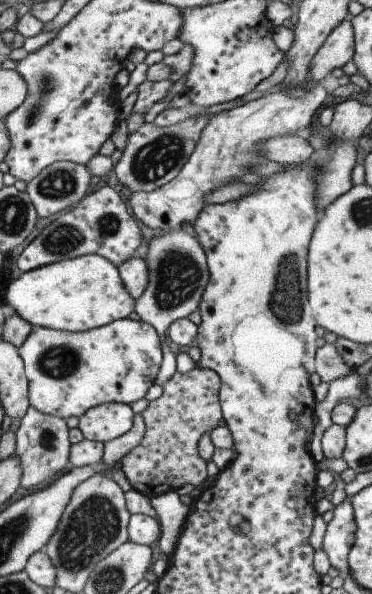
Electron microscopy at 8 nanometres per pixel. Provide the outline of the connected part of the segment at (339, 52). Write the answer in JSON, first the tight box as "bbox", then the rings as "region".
{"bbox":[307,17,354,83],"region":[[[349,17],[333,28],[317,52],[313,54],[309,62],[307,80],[319,83],[333,68],[342,68],[352,60],[354,42]]]}

